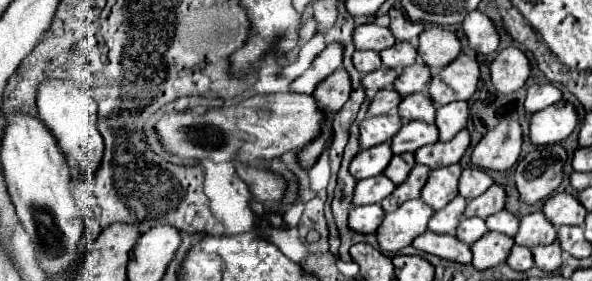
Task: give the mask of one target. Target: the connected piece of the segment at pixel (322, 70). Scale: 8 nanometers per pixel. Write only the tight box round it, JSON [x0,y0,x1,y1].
[290,44,342,94]

